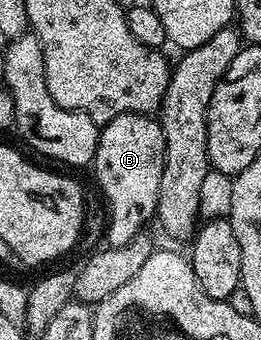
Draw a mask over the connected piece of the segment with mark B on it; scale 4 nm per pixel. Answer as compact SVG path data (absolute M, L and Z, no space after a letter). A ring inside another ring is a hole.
M142 113L118 115L118 119L110 119L100 129L100 141L96 144L96 181L108 200L108 241L111 247L122 247L130 243L145 228L144 224L155 218L158 207L158 191L162 187L162 167L166 155L166 139L155 116Z

